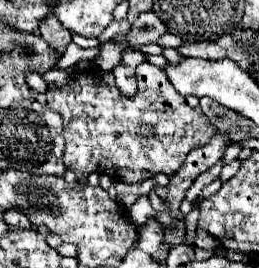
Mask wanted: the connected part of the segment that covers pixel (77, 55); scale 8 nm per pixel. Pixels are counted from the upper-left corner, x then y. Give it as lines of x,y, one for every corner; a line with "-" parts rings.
71,42
67,46
66,51
63,53
58,63
52,69
65,70
79,61
93,61
99,55
100,49
101,46
98,46
97,48
84,49

